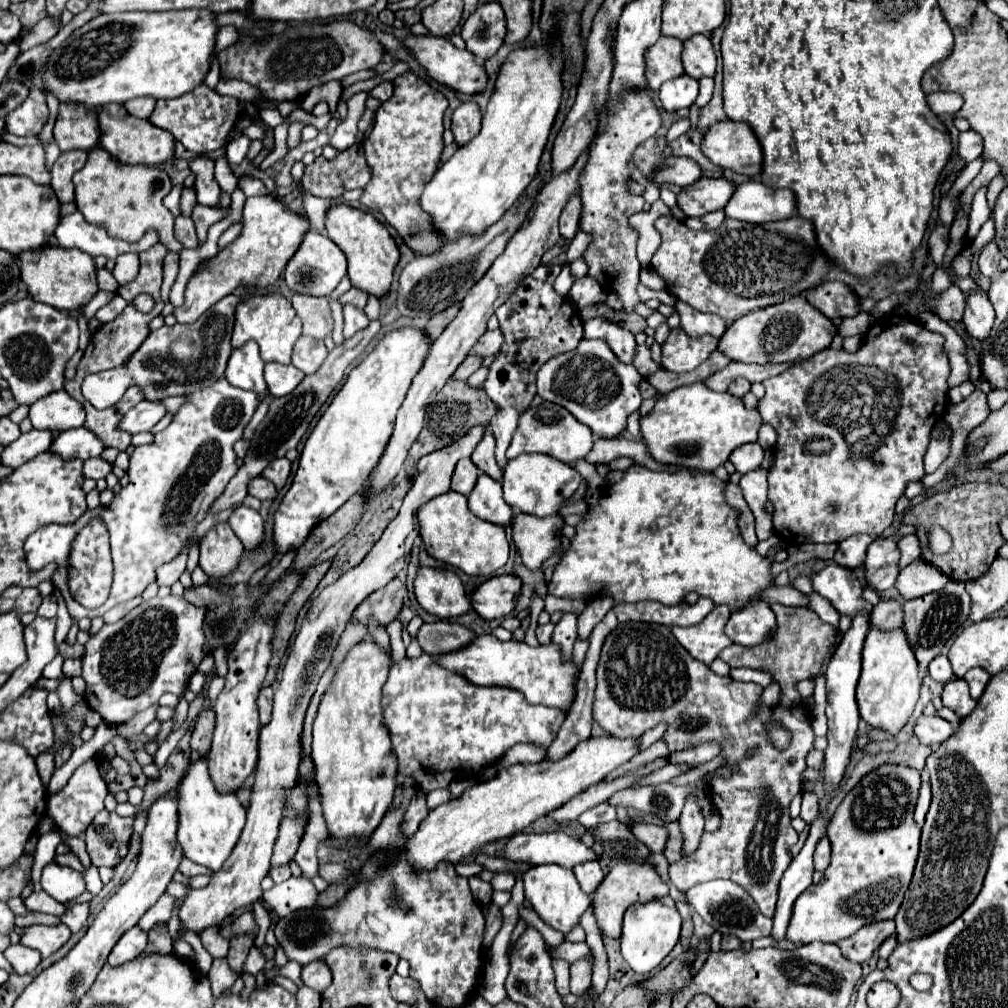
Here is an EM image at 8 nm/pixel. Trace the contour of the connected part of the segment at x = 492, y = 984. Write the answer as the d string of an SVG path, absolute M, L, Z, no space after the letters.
M522 874L515 877L516 882L511 891L511 900L501 909L504 917L503 925L498 931L498 935L494 937L492 947L488 951L488 957L486 957L484 979L482 979L482 987L478 989L478 993L490 1005L498 1005L500 1001L506 999L504 983L506 983L506 977L510 973L508 947L510 947L512 932L519 921L518 908L525 900L522 877Z

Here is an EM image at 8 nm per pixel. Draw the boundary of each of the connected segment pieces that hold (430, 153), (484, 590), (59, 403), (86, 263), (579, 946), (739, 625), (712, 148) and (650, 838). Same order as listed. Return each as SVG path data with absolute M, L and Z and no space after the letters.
M406 71L394 81L394 95L380 105L372 133L364 139L362 149L372 169L372 179L364 187L362 203L370 209L384 213L386 221L400 233L406 245L416 253L432 253L442 241L438 233L432 233L428 215L420 209L420 195L424 185L432 179L442 153L442 115L448 109L444 93L428 85L420 75Z
M496 575L474 589L472 609L486 621L506 617L516 605L520 593L520 579L516 575Z
M60 389L60 393L50 393L36 401L36 405L30 405L30 421L34 429L52 429L60 433L84 423L84 407Z
M44 245L36 251L24 251L18 257L22 261L20 279L26 283L30 297L38 303L46 303L56 309L78 309L98 291L94 259L84 251Z
M564 941L554 953L552 953L552 957L562 957L562 959L566 959L568 963L574 963L574 961L578 961L578 959L586 959L586 957L590 957L592 955L592 951L590 951L590 947L586 945L586 943L572 943L572 941Z
M756 601L756 605L748 605L748 609L734 609L724 631L734 643L752 647L768 641L774 627L776 617L768 603Z
M720 121L706 129L702 153L724 169L758 177L762 169L762 147L748 123Z
M636 823L632 827L632 833L638 841L644 841L644 845L652 853L662 853L664 845L668 843L668 829L664 825L652 825L652 823Z

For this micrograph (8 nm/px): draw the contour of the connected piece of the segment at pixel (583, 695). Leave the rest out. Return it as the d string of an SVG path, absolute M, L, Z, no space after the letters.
M613 608L606 613L606 617L594 627L594 631L590 633L590 637L588 637L588 641L590 641L590 649L588 649L588 653L586 653L586 657L584 657L584 663L582 663L582 671L580 671L580 679L578 679L578 693L576 693L576 701L574 701L574 705L572 705L572 709L568 711L568 715L566 715L566 721L562 723L562 727L560 727L560 733L556 735L556 741L552 741L552 745L548 747L548 759L560 759L560 757L564 757L564 753L568 753L568 751L572 751L580 741L584 741L584 739L588 739L590 737L590 727L592 727L592 703L594 703L594 689L596 689L596 665L598 665L598 661L600 661L600 649L602 649L602 641L606 639L606 633L608 631L612 631L614 627L618 625L618 620L615 615Z

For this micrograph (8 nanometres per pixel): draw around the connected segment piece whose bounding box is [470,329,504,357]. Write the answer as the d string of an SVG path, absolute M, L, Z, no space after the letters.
M496 329L496 331L486 331L486 333L480 337L478 345L476 345L470 353L488 357L488 355L492 355L492 353L496 353L496 351L500 349L500 343L504 343L504 333L500 333L500 329Z

